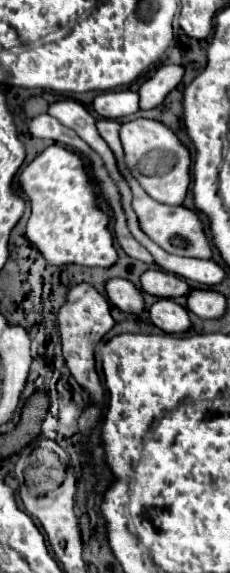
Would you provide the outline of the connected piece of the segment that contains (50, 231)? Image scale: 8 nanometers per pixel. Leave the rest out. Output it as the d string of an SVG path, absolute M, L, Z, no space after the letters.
M52 144L24 166L18 186L30 202L26 236L40 248L48 264L108 268L118 260L109 226L111 215L96 206L96 190L90 176L84 172L80 156L60 144Z

